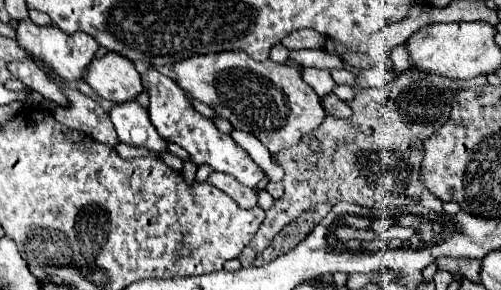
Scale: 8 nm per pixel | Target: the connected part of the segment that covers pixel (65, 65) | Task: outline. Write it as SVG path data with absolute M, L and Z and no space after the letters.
M30 19L20 21L20 25L16 27L16 41L18 41L18 47L26 49L34 61L42 63L46 75L52 75L66 83L78 81L84 75L94 53L98 51L98 43L94 43L94 39L82 31L74 35L66 35L56 27L38 27Z

